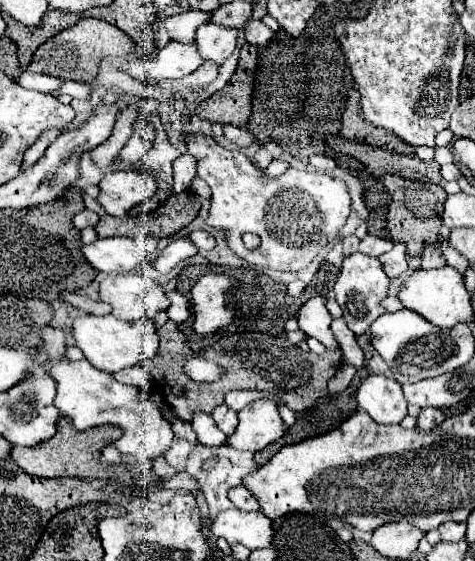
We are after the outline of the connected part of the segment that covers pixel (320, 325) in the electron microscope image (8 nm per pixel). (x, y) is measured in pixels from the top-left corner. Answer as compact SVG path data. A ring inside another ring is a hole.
M316 295L312 299L308 299L304 303L304 307L300 309L300 315L298 315L298 323L300 323L300 329L306 331L306 335L318 339L326 349L332 349L332 351L340 351L340 365L346 367L348 361L340 349L340 345L336 343L332 331L330 331L330 323L332 323L332 317L326 309L326 299Z

